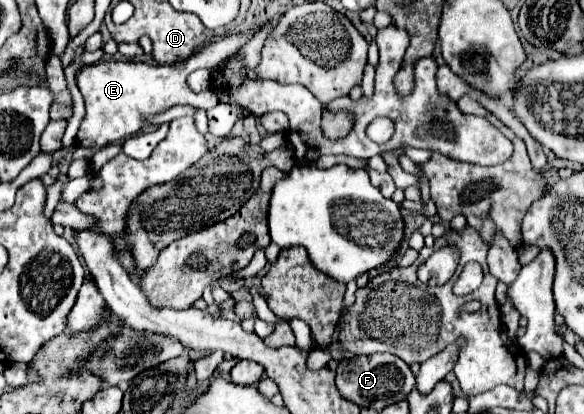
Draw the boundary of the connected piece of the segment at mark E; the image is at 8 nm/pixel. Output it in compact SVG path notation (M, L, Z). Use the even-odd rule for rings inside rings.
M252 28L250 34L236 34L236 36L224 36L212 44L208 44L206 48L202 48L200 52L196 52L194 56L190 56L190 60L182 62L182 64L170 64L170 66L160 66L160 64L144 64L144 62L126 62L126 60L102 60L98 64L90 64L86 68L82 68L78 72L78 88L84 96L84 102L86 102L86 116L78 128L78 144L80 146L88 146L88 148L102 148L102 146L108 146L112 142L124 142L126 138L138 134L142 128L146 126L152 126L148 122L150 116L154 114L162 114L166 112L168 108L176 106L176 104L190 104L194 108L200 108L200 110L210 110L218 104L218 98L211 90L206 90L201 93L194 93L188 84L186 84L186 78L188 74L192 74L194 70L198 68L214 68L218 66L222 60L226 60L230 54L234 54L238 50L238 46L244 46L254 34L258 32L258 28Z

